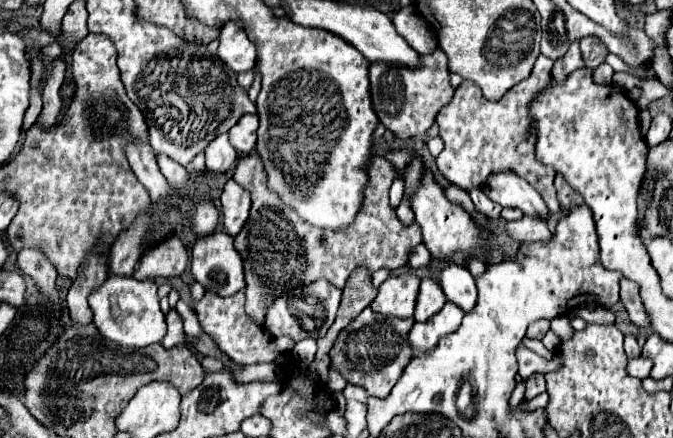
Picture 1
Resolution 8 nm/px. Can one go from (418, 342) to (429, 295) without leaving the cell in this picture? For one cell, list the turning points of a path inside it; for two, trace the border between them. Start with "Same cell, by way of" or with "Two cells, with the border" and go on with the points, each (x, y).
Two cells, with the border (416, 323), (427, 321), (428, 319), (430, 319), (430, 317), (434, 317), (434, 315), (437, 315), (442, 310), (442, 307), (444, 307), (447, 301)

